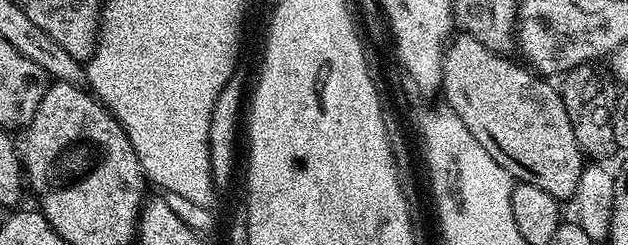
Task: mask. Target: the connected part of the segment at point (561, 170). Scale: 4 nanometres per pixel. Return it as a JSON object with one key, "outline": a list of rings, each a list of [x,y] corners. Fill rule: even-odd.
{"outline":[[[456,35],[443,53],[441,96],[512,178],[537,185],[554,200],[570,201],[579,191],[585,157],[573,138],[560,89],[530,67],[507,59],[511,58],[481,46],[471,36]]]}

